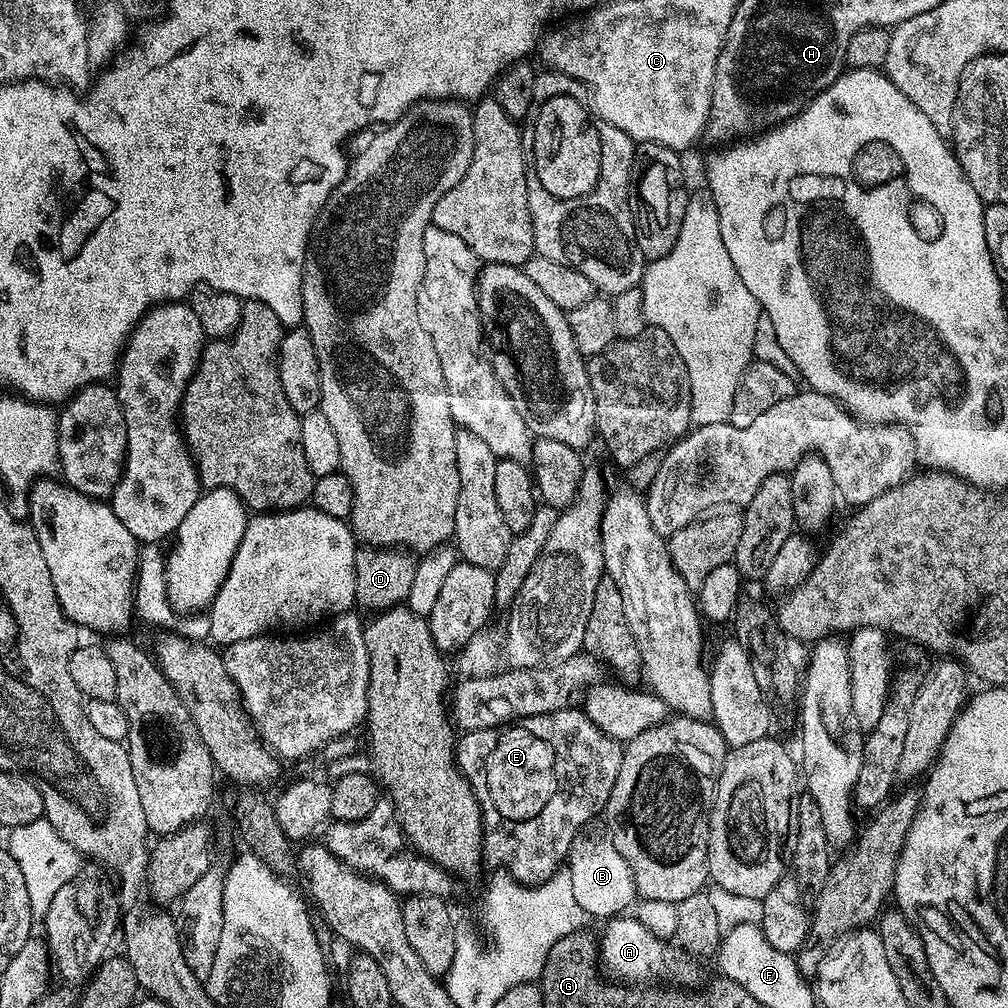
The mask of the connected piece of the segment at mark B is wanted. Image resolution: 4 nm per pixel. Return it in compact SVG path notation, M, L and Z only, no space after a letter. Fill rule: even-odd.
M592 830L581 831L579 836L574 838L572 849L568 852L566 861L566 870L570 874L570 883L574 886L574 899L578 901L578 906L582 906L585 917L604 916L603 918L616 918L633 907L637 903L638 893L636 883L632 877L630 866L622 854L614 846L611 835L600 832L588 832Z

